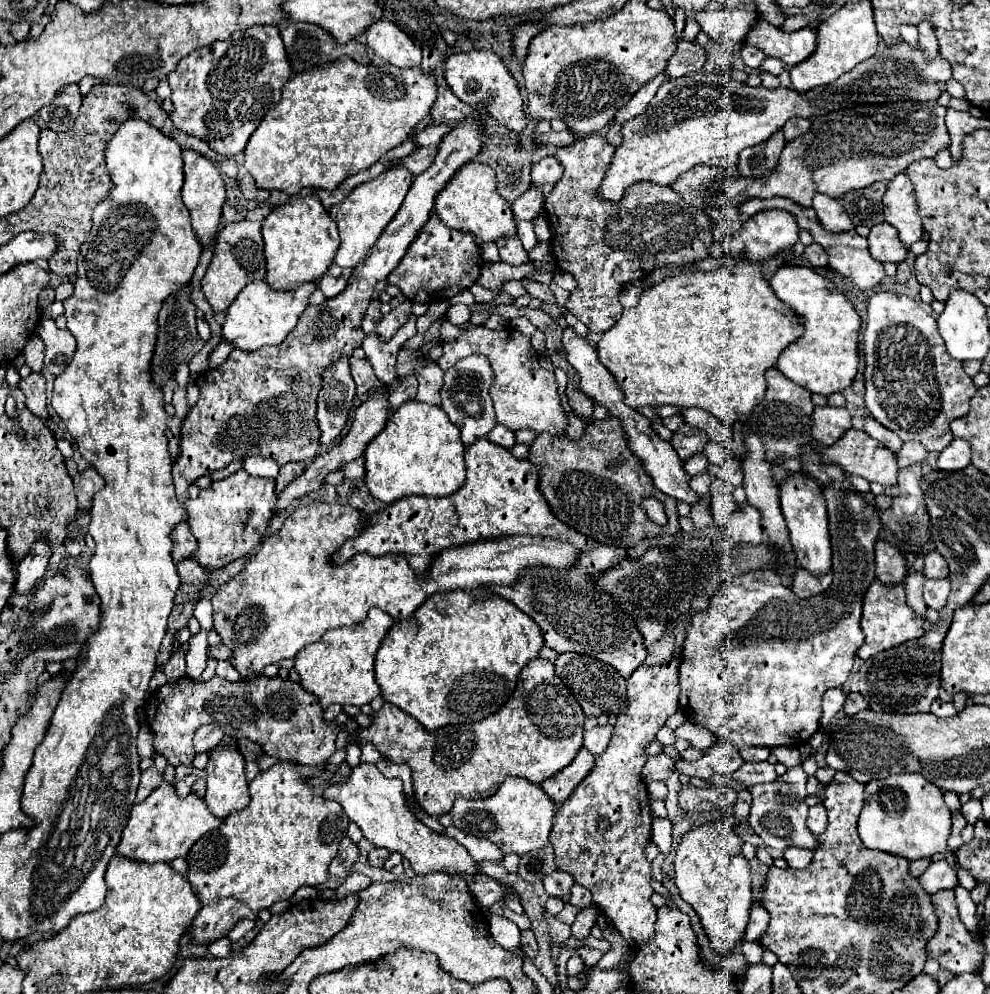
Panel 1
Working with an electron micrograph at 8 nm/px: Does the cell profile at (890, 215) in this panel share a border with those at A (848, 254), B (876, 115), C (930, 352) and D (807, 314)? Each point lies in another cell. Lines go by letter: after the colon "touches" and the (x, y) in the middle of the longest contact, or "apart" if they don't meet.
A: apart
B: touches (895, 175)
C: apart
D: apart

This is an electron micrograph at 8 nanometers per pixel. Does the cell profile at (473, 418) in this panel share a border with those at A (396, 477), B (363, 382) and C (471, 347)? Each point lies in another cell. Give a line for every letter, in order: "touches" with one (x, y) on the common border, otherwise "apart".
A: touches (454, 425)
B: apart
C: touches (491, 378)

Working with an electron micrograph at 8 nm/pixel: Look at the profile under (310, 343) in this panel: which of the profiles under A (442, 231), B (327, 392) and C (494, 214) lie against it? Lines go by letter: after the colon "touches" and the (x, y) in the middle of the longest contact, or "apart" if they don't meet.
A: touches (409, 245)
B: touches (317, 397)
C: touches (449, 183)

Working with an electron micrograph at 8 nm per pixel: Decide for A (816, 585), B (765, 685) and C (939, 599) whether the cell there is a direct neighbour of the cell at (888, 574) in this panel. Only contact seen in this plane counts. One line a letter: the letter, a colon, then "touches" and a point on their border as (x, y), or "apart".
A: apart
B: touches (874, 556)
C: apart

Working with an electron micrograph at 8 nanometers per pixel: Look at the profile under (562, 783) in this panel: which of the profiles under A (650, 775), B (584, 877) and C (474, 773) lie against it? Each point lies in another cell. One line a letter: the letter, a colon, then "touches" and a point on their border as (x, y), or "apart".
A: apart
B: touches (579, 783)
C: touches (564, 766)

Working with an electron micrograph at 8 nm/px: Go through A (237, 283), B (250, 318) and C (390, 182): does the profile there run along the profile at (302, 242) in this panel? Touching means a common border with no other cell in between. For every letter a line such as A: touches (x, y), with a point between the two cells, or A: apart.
A: touches (263, 251)
B: touches (287, 289)
C: touches (337, 232)

